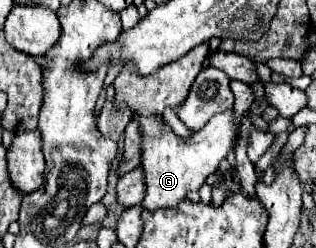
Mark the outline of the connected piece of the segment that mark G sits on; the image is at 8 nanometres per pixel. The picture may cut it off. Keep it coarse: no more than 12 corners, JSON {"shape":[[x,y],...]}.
{"shape":[[235,111],[183,139],[163,117],[143,135],[141,207],[177,207],[233,149]]}

